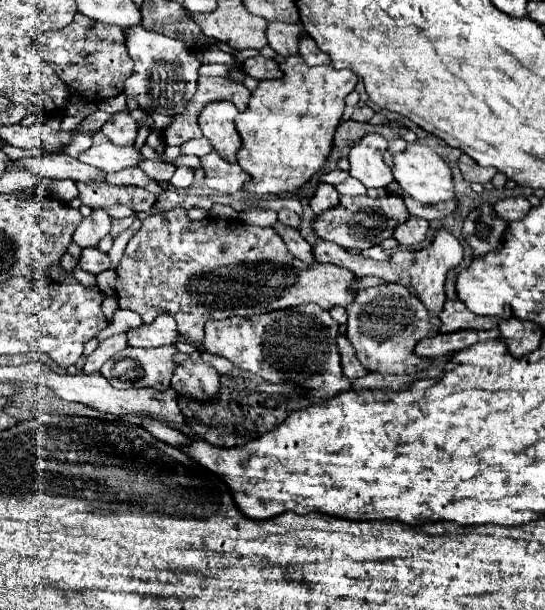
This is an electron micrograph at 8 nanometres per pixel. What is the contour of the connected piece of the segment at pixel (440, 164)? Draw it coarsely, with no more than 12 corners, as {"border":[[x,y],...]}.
{"border":[[427,145],[395,155],[395,181],[425,205],[455,199],[451,169]]}

